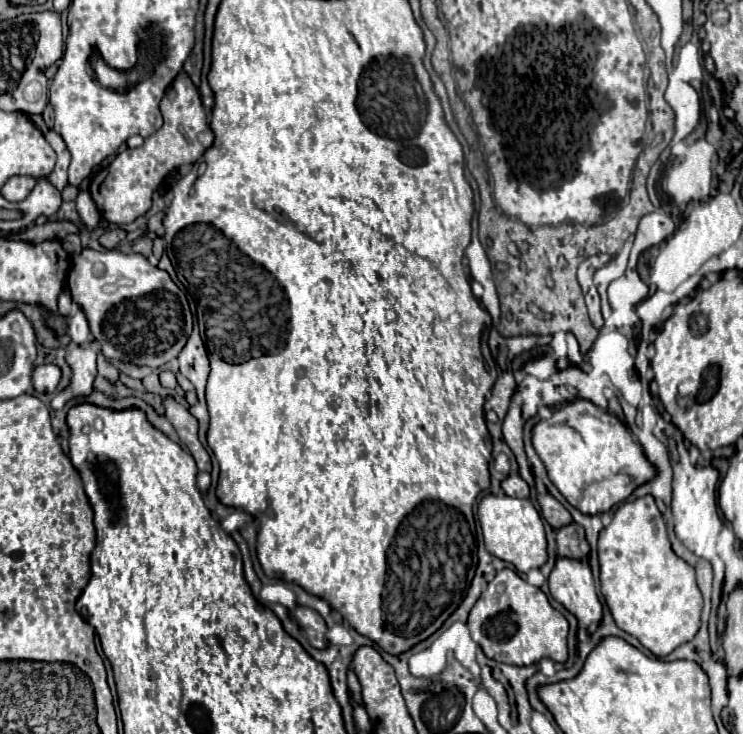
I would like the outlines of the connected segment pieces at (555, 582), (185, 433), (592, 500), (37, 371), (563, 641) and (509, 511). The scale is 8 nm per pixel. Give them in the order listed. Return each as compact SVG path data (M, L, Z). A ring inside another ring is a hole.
M557 559L549 575L549 591L585 627L601 625L603 607L597 597L591 569L575 559Z
M165 397L161 403L163 403L163 409L165 409L165 417L175 427L181 441L187 445L189 453L193 455L193 459L197 463L197 469L209 473L211 471L211 459L209 459L209 453L205 451L205 447L199 441L199 435L197 435L199 433L199 423L197 423L197 419L175 397Z
M583 399L555 409L551 419L535 425L533 447L541 457L551 483L583 515L601 515L609 511L617 503L625 501L635 491L635 487L639 487L639 483L643 485L659 473L657 467L647 459L643 447L633 439L631 431L615 415L609 415L606 409L597 409Z
M39 365L33 369L33 387L37 391L53 391L61 381L61 369L57 365Z
M501 569L487 585L473 605L467 625L473 641L493 661L517 667L529 667L541 659L553 659L555 663L567 661L567 619L551 607L539 587L529 585L511 569Z
M485 495L479 503L477 515L483 529L485 549L491 555L511 563L521 573L527 573L529 569L535 569L547 563L545 527L543 527L541 515L537 513L537 509L529 499L517 499L507 495Z

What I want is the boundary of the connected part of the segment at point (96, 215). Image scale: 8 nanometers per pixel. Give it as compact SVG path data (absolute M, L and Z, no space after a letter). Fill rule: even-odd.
M79 191L79 195L77 195L75 203L77 203L77 213L79 213L79 219L81 219L85 227L92 230L99 228L101 214L96 204L93 203L93 199L91 199L89 191L83 191L83 193Z

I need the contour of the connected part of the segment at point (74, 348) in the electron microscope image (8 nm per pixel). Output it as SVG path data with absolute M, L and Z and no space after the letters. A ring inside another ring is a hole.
M69 345L69 349L65 351L65 359L73 369L73 379L63 393L57 393L53 397L51 409L55 411L63 409L63 405L73 395L87 395L93 389L93 379L97 375L97 355L91 345Z

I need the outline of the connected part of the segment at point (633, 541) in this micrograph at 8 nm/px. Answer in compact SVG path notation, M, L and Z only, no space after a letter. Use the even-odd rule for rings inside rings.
M651 495L623 503L617 509L611 525L601 531L597 549L601 565L601 593L619 629L637 637L639 643L645 649L649 649L655 657L667 657L679 645L695 637L695 633L699 631L701 609L703 609L703 597L695 583L695 569L691 569L691 565L687 565L671 549L665 521Z

